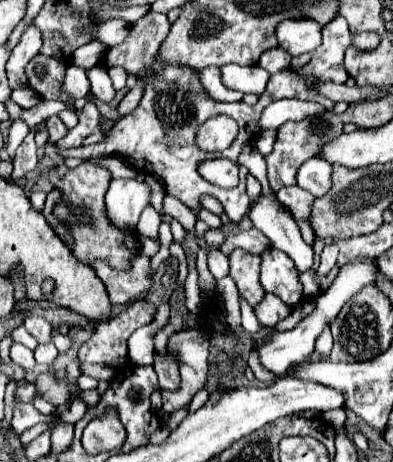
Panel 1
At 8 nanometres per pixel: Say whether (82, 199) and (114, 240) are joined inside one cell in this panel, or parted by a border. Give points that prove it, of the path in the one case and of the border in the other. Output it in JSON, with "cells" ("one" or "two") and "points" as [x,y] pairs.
{"cells":"one","points":[[92,221]]}

